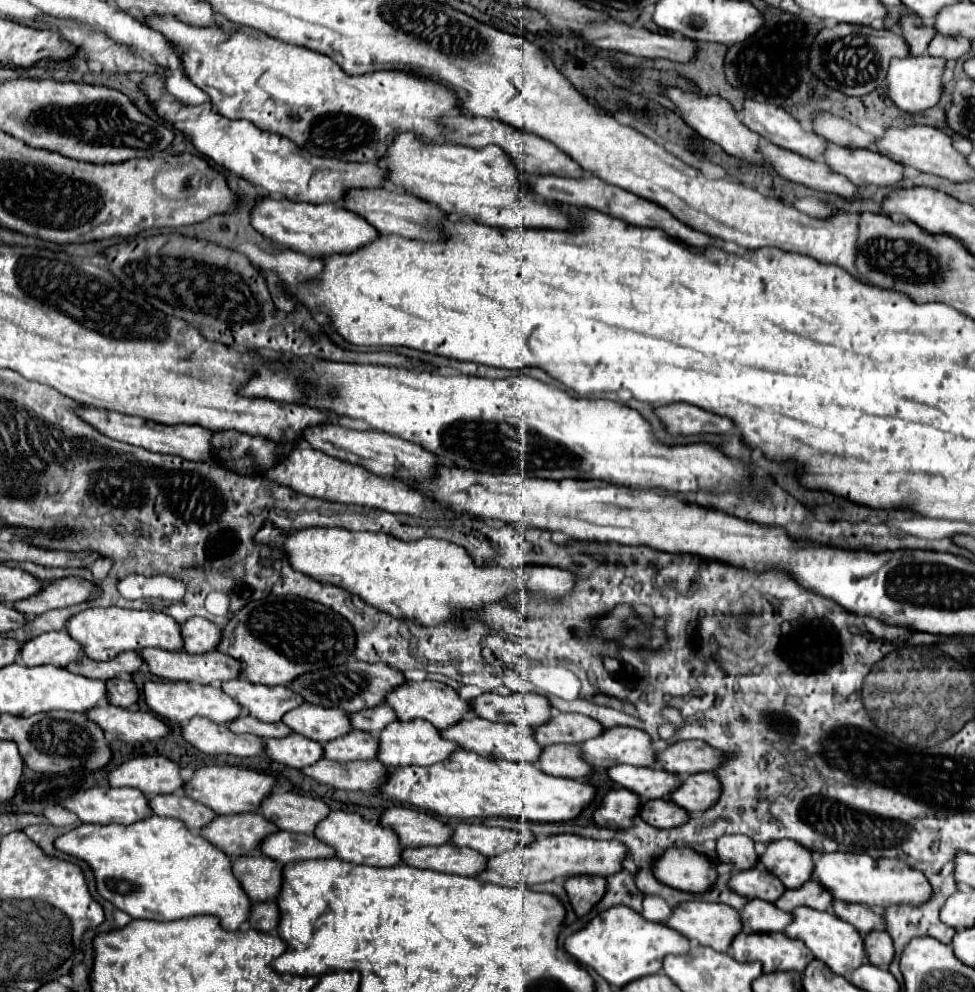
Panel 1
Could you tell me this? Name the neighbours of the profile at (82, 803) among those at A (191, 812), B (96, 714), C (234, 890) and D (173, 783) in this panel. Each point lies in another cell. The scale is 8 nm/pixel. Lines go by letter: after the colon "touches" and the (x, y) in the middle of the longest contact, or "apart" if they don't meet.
A: touches (148, 805)
B: apart
C: touches (116, 823)
D: touches (131, 787)

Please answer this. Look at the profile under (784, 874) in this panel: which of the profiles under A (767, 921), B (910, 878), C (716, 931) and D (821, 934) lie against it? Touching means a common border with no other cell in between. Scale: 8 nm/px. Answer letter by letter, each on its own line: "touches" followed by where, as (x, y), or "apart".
A: apart
B: touches (812, 869)
C: apart
D: apart

